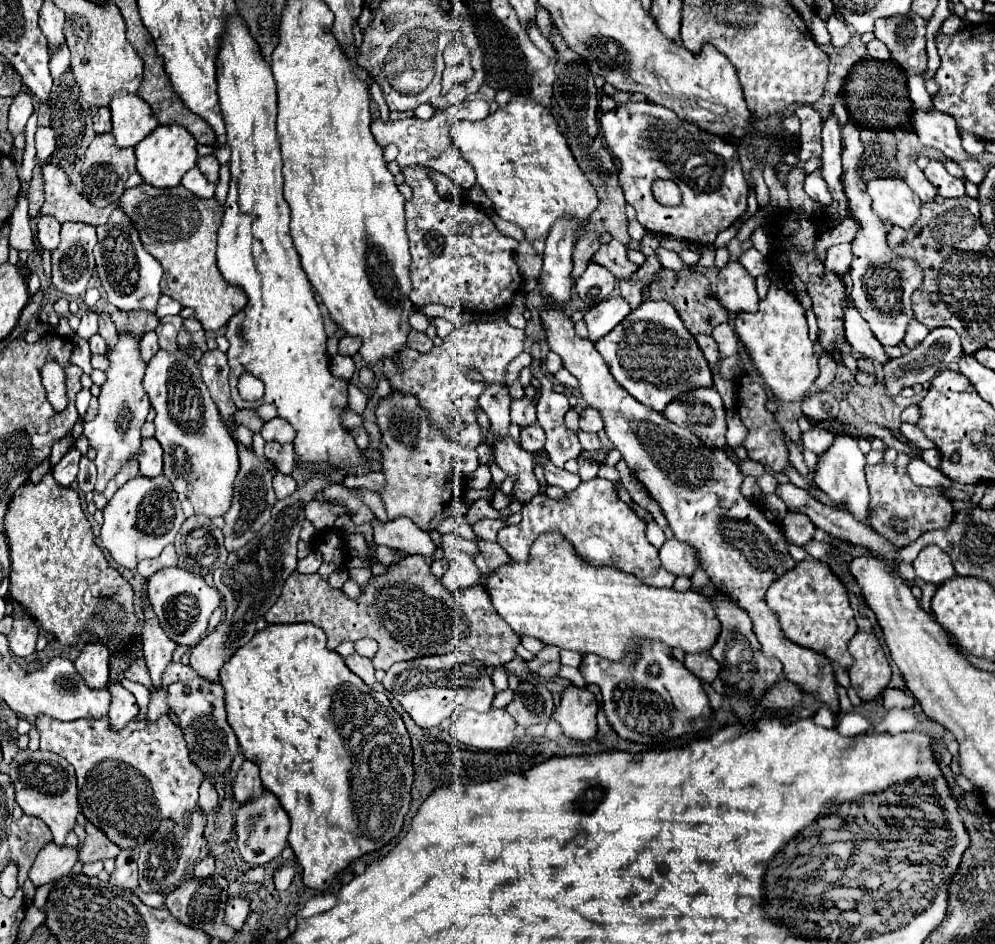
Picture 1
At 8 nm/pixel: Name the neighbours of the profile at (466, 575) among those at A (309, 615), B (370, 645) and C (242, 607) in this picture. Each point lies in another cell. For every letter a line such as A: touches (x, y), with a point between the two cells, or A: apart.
A: touches (454, 592)
B: apart
C: apart

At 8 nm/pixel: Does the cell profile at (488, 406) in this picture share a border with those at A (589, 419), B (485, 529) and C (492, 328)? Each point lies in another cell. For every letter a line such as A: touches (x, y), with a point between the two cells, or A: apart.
A: apart
B: apart
C: touches (484, 388)

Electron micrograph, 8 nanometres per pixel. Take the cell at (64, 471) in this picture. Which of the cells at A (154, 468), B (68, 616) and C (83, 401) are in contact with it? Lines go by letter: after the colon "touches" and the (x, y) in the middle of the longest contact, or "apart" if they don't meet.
A: apart
B: touches (57, 481)
C: apart

